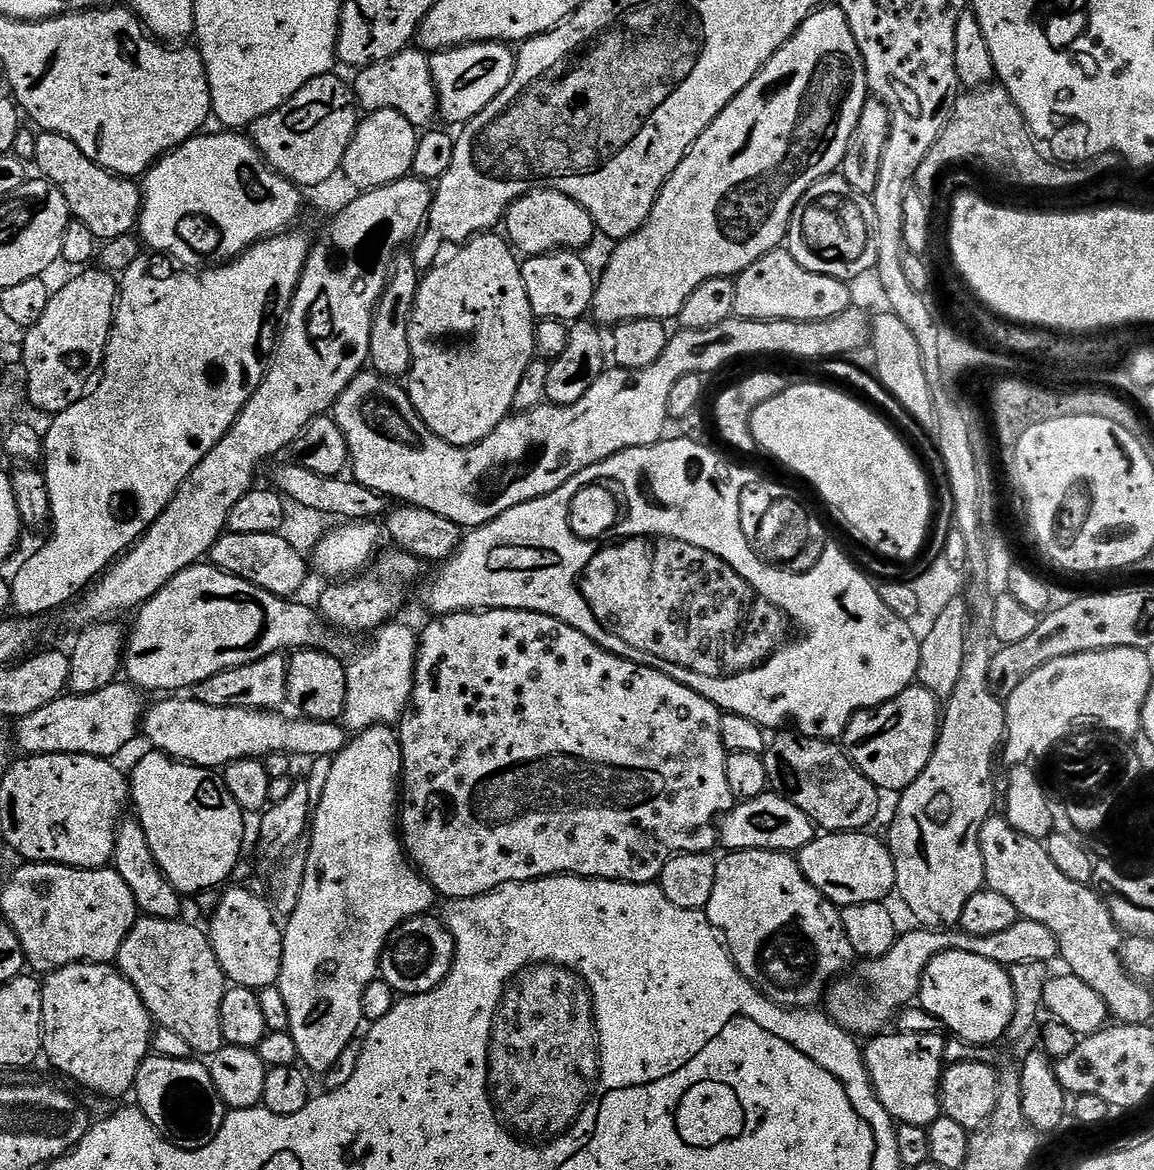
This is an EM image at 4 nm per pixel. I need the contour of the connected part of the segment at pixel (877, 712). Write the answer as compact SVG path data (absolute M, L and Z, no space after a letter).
M913 686L902 690L902 694L885 704L879 704L876 708L864 708L861 712L853 714L844 731L842 747L854 762L856 769L866 774L866 778L870 778L870 782L874 782L874 786L880 789L881 793L899 794L916 781L922 770L926 770L936 749L936 740L940 737L941 723L942 704L938 697L930 690Z

